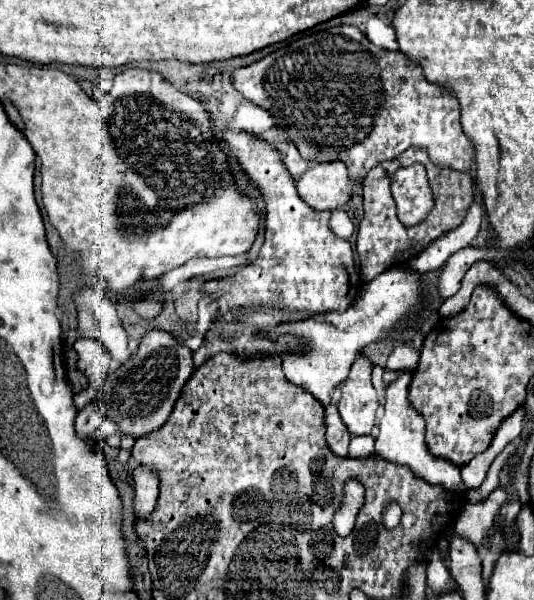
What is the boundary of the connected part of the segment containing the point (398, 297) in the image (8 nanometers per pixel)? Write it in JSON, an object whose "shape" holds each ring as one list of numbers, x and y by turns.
{"shape":[[392,268,392,270,386,270,384,274,380,274,380,276,376,276,376,278,372,280,372,282,366,282,366,284,362,286,362,290,360,290,360,294,358,294,358,298,354,300,354,304,352,304,352,306,350,306,350,308,348,308,346,312,328,312,328,314,318,314,318,316,314,316,314,318,310,318,310,320,302,320,302,322,288,322,288,324,280,324,280,326,272,326,272,328,268,328,268,336,278,336,278,334,284,334,284,332,292,332,294,336,300,336,300,338,302,338,302,340,304,340,304,342,306,342,306,344,310,346,310,350,308,350,308,352,304,352,304,354,288,354,288,356,284,356,284,358,282,358,282,368,284,368,284,374,286,374,286,378,288,378,288,380,290,380,292,384,298,384,298,386,302,386,302,388,308,388,308,390,310,390,310,392,312,392,314,396,316,396,316,400,320,400,320,402,322,402,324,406,327,406,325,407,325,424,326,424,326,408,328,408,328,404,330,404,330,396,332,396,332,390,334,390,334,388,338,388,338,386,340,386,340,384,344,382,344,378,348,376,348,370,350,370,350,366,352,366,352,360,354,360,354,354,356,354,356,350,362,350,362,348,364,348,366,344,370,344,370,342,376,342,376,340,380,340,380,338,388,338,388,336,394,336,394,334,396,334,396,324,398,324,400,320,404,320,404,318,408,318,408,314,412,314,412,310,420,310,420,306,422,306,422,286,420,286,420,282,418,282,418,274,414,274,414,272,410,272,410,270,402,270,402,268]]}

